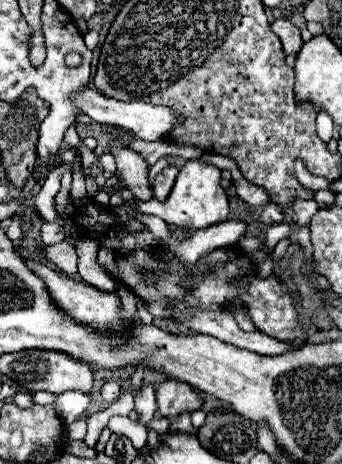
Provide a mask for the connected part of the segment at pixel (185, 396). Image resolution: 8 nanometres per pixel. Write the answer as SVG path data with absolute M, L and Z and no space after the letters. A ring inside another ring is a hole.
M168 379L156 389L156 401L160 403L160 417L174 419L182 413L192 413L202 407L202 399L188 383Z

